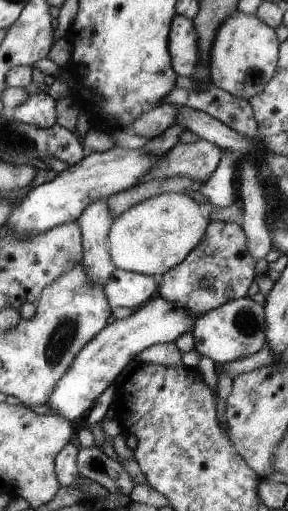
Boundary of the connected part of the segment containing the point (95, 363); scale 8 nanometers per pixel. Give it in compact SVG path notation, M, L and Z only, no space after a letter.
M156 294L143 305L132 311L130 316L116 319L98 331L74 357L66 372L56 381L48 395L48 408L54 415L68 422L90 410L99 394L120 374L128 362L144 348L161 342L174 342L184 332L191 332L196 315L189 315L186 309L164 300Z

